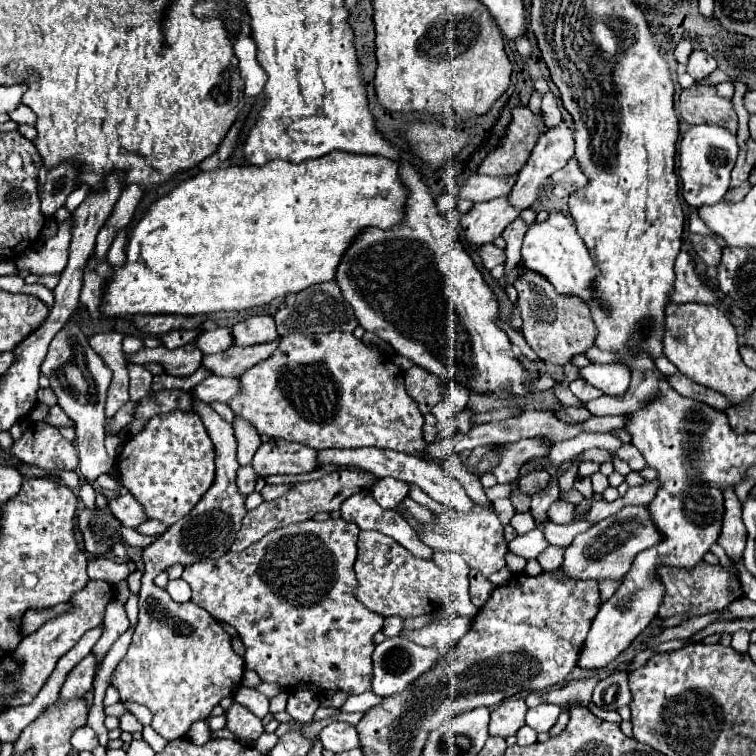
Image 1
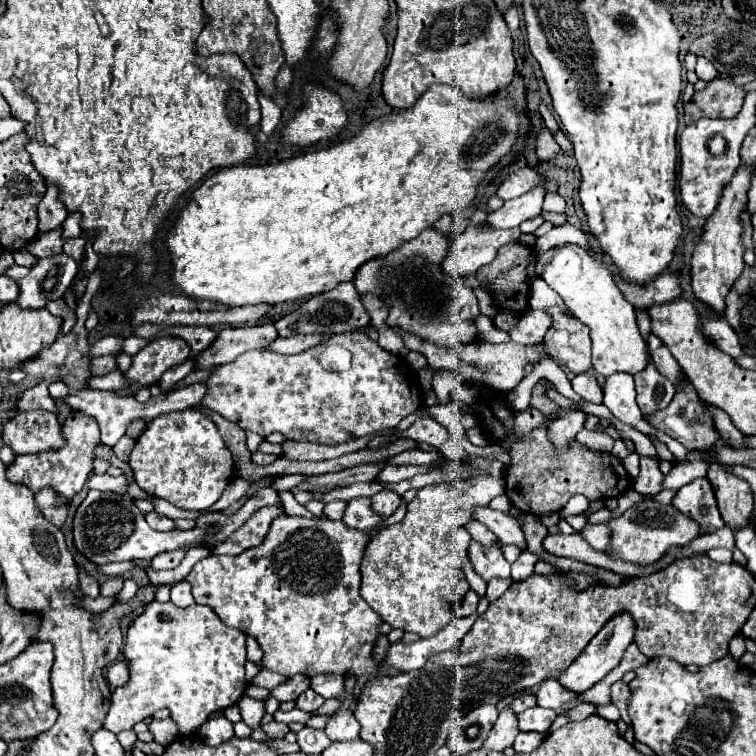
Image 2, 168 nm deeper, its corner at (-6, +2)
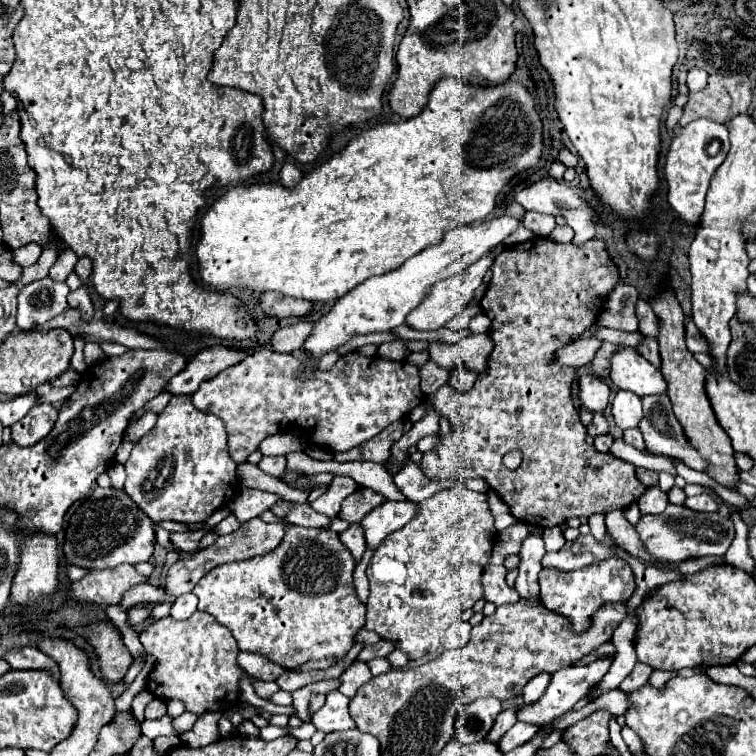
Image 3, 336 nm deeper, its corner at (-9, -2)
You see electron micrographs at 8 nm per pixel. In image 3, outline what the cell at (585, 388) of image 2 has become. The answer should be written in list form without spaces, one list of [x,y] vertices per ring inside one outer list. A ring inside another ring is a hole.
[[[591,373],[579,377],[579,399],[591,413],[601,413],[607,407],[609,393],[609,385],[603,379]]]

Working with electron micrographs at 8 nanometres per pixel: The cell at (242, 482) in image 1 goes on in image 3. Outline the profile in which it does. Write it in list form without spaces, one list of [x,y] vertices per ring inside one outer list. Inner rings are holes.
[[[263,457],[261,461],[259,461],[259,465],[257,465],[263,473],[267,473],[267,475],[273,475],[273,477],[279,477],[279,475],[283,475],[285,473],[285,459],[283,457]]]

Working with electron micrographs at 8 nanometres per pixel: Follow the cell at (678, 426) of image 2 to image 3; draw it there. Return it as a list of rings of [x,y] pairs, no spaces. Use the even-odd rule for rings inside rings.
[[[667,287],[661,295],[657,295],[651,305],[655,307],[655,313],[659,315],[663,327],[661,327],[661,335],[659,335],[659,351],[663,355],[663,367],[661,367],[661,373],[667,381],[667,395],[673,403],[673,413],[677,417],[677,421],[681,423],[683,427],[683,433],[685,437],[689,439],[691,447],[695,451],[701,453],[701,457],[707,461],[707,469],[705,473],[717,481],[719,485],[731,489],[731,491],[737,491],[737,485],[739,485],[739,469],[735,465],[735,459],[733,459],[733,447],[731,447],[731,439],[729,435],[723,431],[723,427],[719,427],[719,421],[717,417],[713,415],[713,407],[709,403],[709,397],[705,393],[705,369],[695,361],[693,353],[687,349],[687,343],[685,343],[685,313],[683,309],[679,307],[677,299],[675,299],[675,293],[671,287]]]

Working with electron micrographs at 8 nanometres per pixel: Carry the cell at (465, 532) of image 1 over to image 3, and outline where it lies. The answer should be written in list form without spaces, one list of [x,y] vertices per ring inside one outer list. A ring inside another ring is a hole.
[[[493,561],[483,569],[483,589],[485,589],[485,599],[495,603],[495,605],[505,605],[505,603],[515,603],[519,599],[519,593],[515,587],[507,585],[505,581],[507,567],[501,561]]]

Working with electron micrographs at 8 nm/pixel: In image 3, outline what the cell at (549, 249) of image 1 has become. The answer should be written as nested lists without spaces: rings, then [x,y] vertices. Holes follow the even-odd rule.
[[[619,345],[609,359],[611,381],[619,389],[627,389],[641,395],[665,393],[667,385],[659,369],[655,369],[635,347]]]

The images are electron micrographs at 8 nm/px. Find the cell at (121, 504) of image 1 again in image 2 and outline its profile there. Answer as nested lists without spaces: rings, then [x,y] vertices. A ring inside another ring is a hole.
[[[148,513],[146,519],[148,519],[150,527],[156,529],[156,531],[176,531],[178,529],[172,519],[168,519],[164,515],[158,515],[158,513]]]

